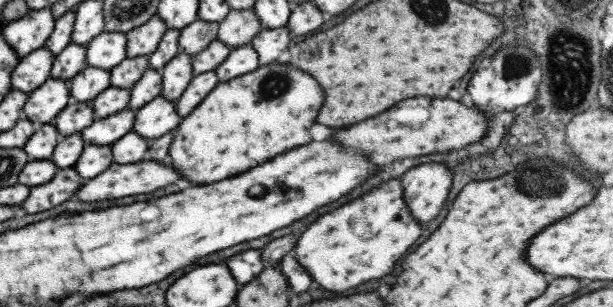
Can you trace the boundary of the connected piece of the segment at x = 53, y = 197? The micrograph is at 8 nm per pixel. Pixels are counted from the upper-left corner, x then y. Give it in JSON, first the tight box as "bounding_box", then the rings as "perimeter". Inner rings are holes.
{"bounding_box":[22,168,80,215],"perimeter":[[[73,168],[58,169],[48,183],[38,185],[36,189],[30,187],[28,197],[22,201],[22,209],[28,215],[52,209],[62,201],[70,199],[78,189],[78,185],[80,185],[80,177]]]}

